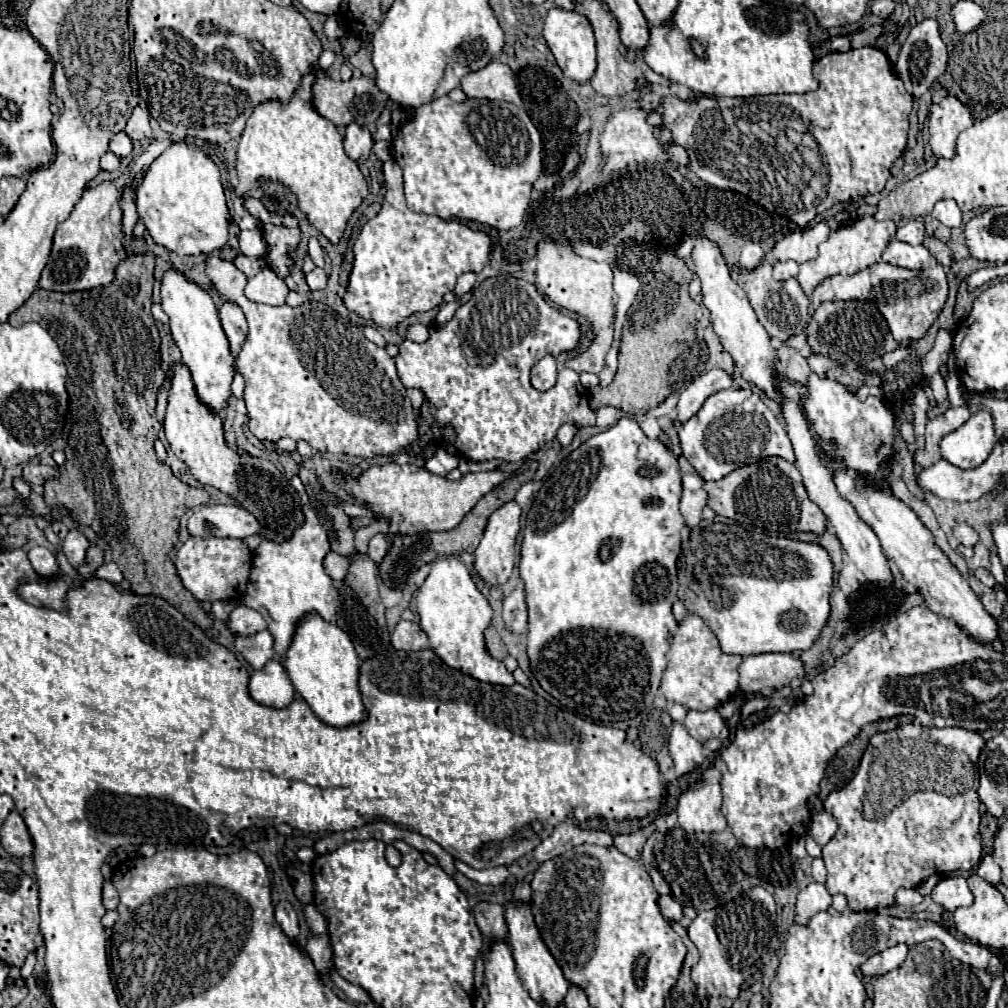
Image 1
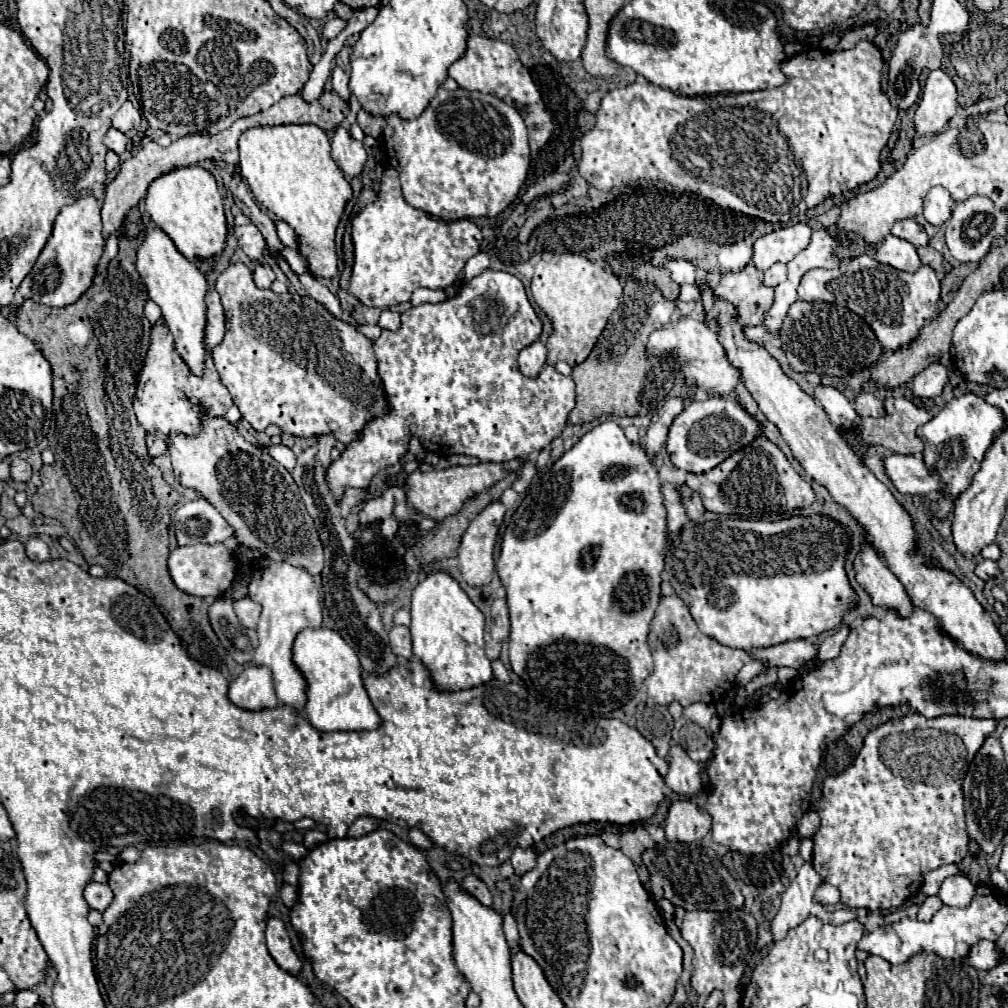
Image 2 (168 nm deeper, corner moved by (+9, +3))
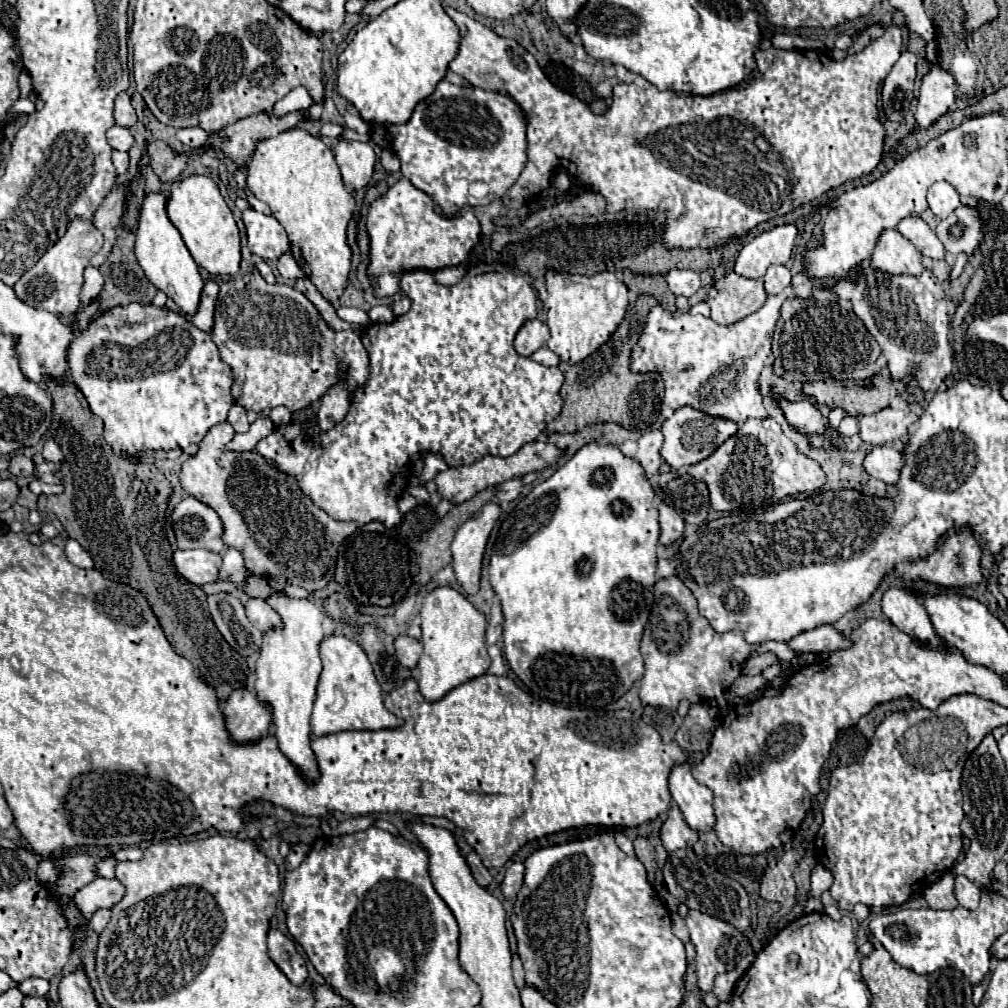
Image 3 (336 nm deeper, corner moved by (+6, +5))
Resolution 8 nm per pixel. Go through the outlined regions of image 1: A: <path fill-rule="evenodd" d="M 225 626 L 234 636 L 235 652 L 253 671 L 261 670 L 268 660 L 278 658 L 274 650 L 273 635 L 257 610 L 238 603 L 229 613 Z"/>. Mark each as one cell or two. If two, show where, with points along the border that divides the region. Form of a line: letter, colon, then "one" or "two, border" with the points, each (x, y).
A: two, border (266, 629), (251, 635), (236, 635), (234, 637)

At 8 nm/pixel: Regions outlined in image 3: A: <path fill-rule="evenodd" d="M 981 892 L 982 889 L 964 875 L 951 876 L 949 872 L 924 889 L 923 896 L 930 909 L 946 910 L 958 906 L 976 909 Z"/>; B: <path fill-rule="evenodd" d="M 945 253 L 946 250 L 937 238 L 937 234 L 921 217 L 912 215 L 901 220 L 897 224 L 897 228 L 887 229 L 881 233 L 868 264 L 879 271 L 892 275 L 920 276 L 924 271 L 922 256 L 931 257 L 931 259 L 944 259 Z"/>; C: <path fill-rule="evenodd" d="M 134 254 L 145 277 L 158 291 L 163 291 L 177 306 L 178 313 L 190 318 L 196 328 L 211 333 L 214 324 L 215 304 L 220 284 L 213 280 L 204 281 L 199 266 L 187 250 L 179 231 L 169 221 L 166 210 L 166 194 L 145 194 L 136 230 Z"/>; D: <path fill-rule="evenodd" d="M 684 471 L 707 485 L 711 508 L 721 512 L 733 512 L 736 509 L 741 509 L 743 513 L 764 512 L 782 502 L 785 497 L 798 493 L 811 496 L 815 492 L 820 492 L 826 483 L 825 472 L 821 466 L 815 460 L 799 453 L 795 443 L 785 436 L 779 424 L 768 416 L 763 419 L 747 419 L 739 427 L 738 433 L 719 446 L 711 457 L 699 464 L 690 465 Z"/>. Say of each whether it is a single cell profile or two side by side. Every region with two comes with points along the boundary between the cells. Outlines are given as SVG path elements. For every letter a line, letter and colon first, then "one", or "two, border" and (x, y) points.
A: two, border (954, 876), (953, 893), (958, 905)
B: two, border (895, 228), (909, 241), (922, 255)
C: two, border (206, 281), (200, 293), (198, 307), (190, 318)
D: one

